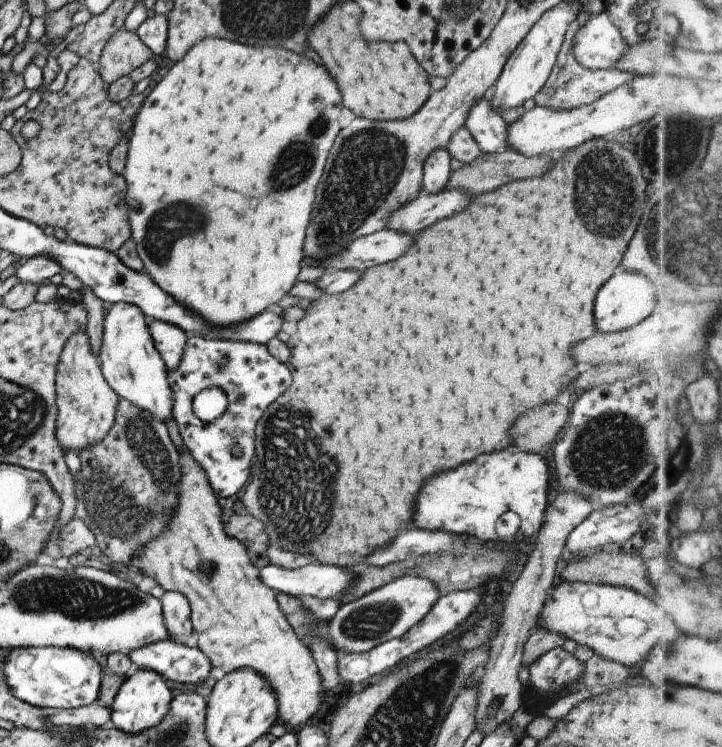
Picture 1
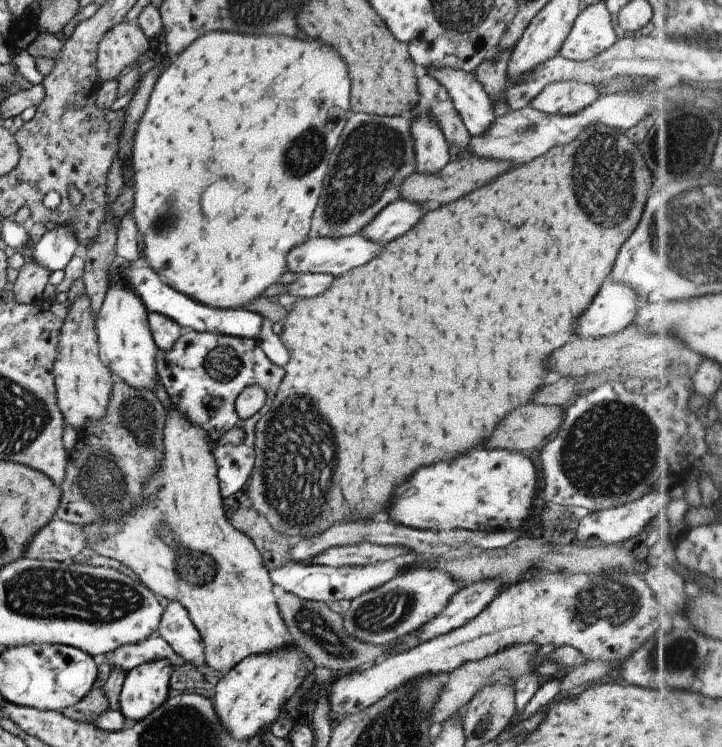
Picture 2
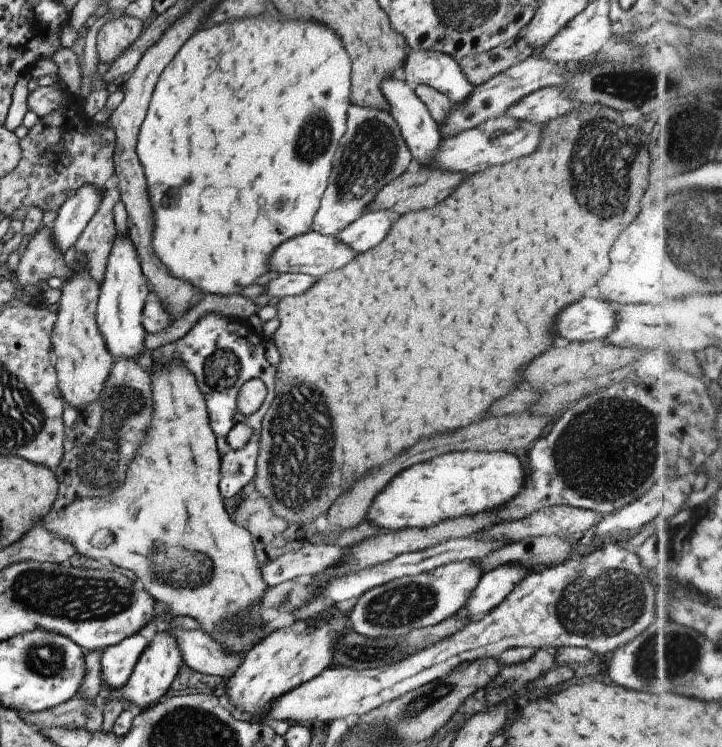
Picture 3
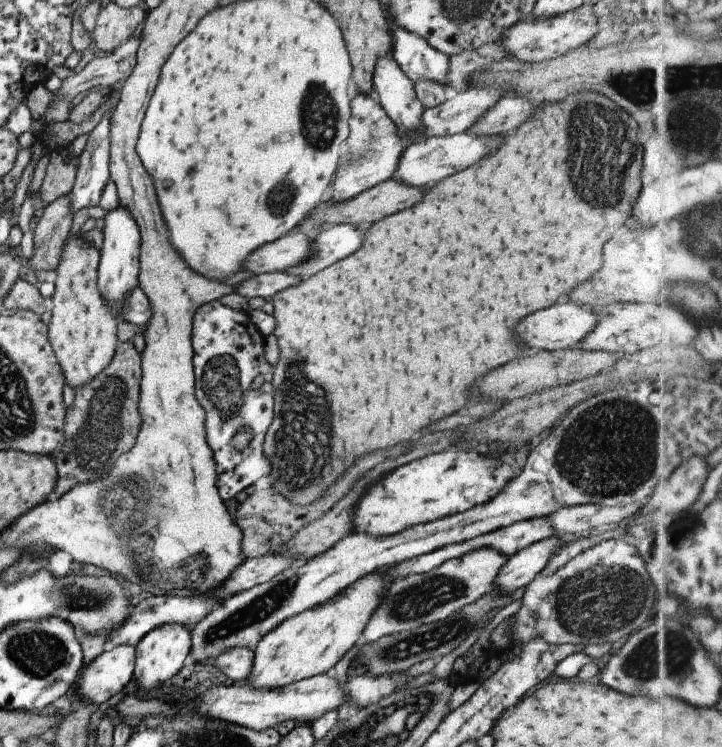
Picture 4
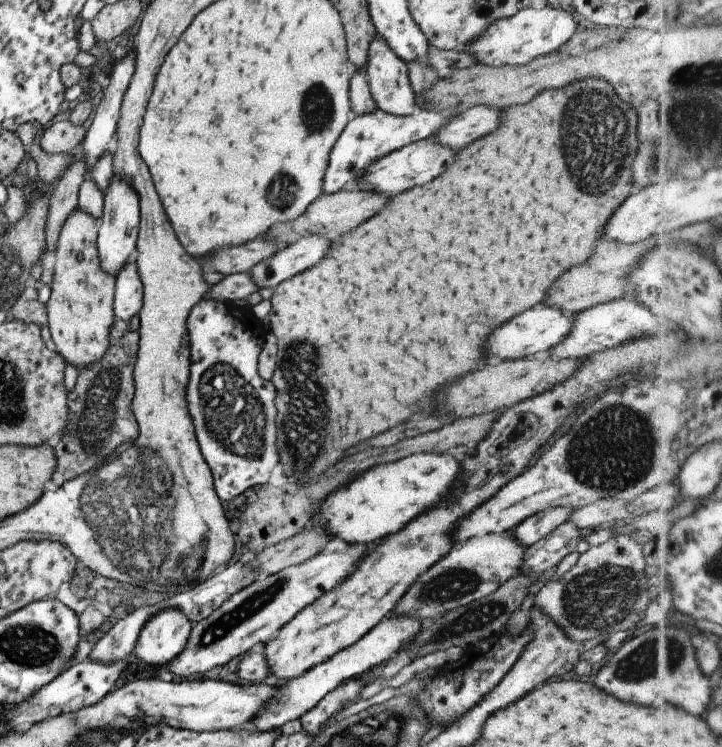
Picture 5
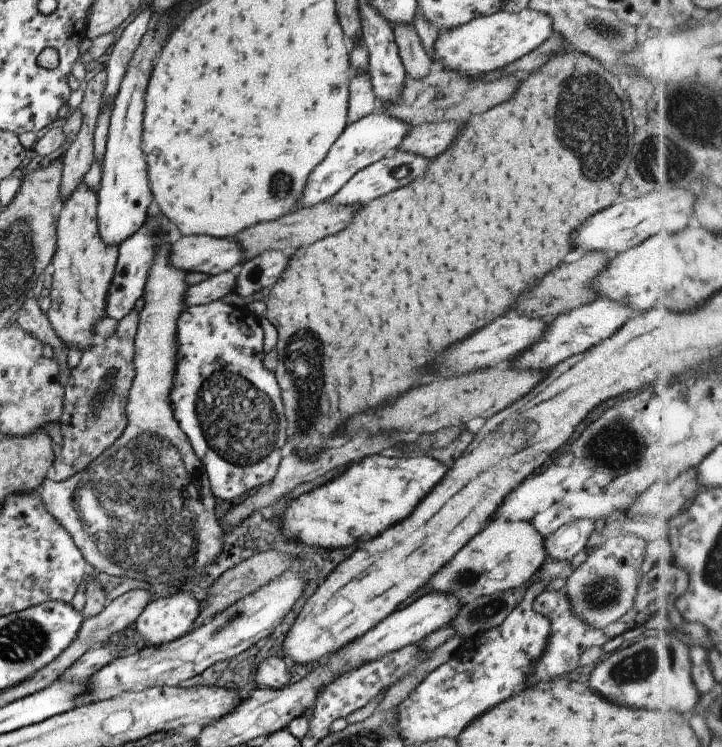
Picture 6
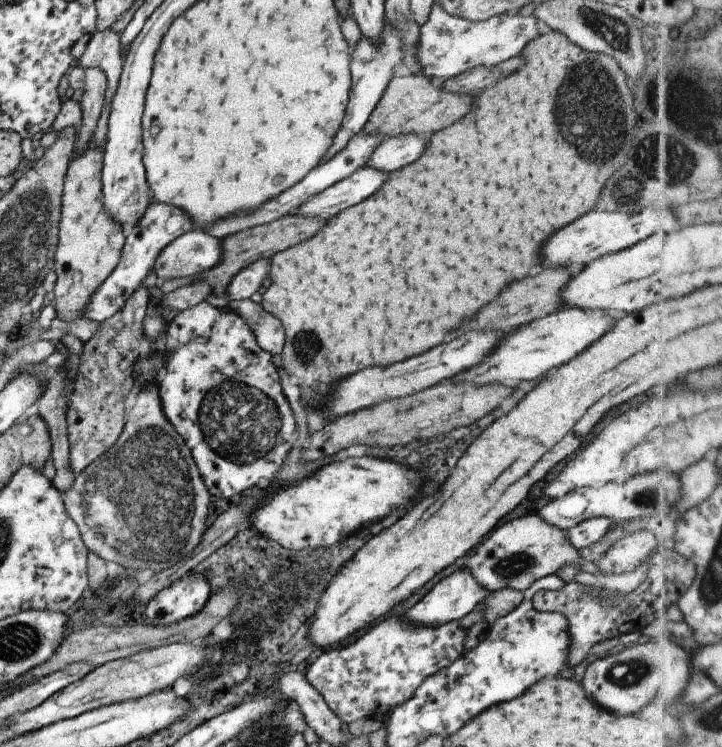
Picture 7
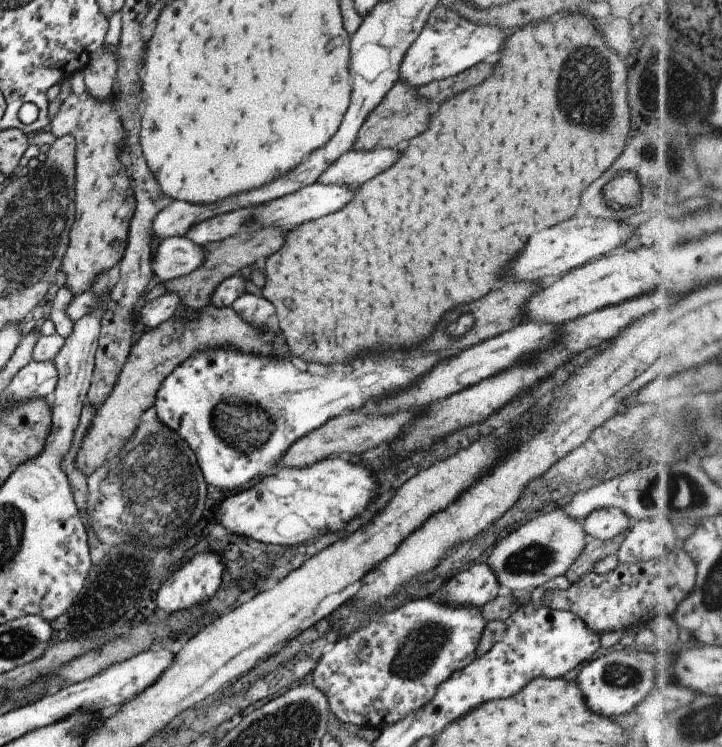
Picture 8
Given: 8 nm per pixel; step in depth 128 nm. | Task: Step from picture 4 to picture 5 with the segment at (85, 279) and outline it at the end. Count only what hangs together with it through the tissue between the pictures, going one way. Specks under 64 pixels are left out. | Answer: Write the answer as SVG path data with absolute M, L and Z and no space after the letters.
M80 208L62 224L56 244L56 263L53 269L51 295L46 305L47 326L67 364L86 368L102 360L109 350L110 326L114 314L116 274L104 272L97 250L98 220Z

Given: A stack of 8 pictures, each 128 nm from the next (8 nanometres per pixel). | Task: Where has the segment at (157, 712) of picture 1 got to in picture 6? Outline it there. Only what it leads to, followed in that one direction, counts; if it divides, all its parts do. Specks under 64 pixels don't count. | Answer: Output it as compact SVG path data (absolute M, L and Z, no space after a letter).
M180 591L170 598L151 601L134 624L140 638L146 643L146 647L160 647L190 633L200 610L200 601L194 594Z

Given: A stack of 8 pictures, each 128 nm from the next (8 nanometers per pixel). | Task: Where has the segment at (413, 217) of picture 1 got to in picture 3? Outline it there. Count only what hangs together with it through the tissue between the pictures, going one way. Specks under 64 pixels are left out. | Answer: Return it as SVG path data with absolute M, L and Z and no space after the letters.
M382 210L368 211L358 220L348 224L342 232L338 232L334 238L356 254L366 252L374 246L378 246L384 240L384 234L388 234L394 226L396 216L391 212L382 212Z

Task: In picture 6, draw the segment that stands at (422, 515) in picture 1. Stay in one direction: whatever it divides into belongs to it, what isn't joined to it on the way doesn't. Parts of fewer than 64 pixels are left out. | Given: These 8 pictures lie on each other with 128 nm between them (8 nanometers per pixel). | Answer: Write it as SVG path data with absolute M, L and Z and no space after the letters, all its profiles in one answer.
M368 456L365 457L360 463L353 463L350 466L346 466L345 472L340 474L338 477L335 477L332 481L328 481L327 484L318 486L315 490L312 490L310 493L302 494L300 497L292 500L285 509L283 513L283 526L280 528L282 532L287 536L288 534L292 535L292 538L289 538L295 543L303 543L304 545L309 545L312 547L319 548L345 548L356 544L356 542L366 542L378 534L382 534L384 530L388 530L390 526L402 522L406 516L410 516L410 512L414 510L414 506L426 496L426 494L420 494L420 492L428 492L436 482L440 482L444 478L444 474L448 472L448 466L434 460L434 458L428 458L428 456L418 456L418 458L386 458L386 456Z

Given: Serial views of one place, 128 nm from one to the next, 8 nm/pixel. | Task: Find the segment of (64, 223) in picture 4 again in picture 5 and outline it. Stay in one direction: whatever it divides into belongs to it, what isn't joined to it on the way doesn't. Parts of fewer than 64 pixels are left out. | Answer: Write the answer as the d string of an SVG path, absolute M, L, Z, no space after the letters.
M77 153L76 160L66 168L66 172L57 183L56 190L51 191L48 220L46 221L45 252L55 250L62 224L72 216L78 208L78 190L85 180L88 170L84 158Z

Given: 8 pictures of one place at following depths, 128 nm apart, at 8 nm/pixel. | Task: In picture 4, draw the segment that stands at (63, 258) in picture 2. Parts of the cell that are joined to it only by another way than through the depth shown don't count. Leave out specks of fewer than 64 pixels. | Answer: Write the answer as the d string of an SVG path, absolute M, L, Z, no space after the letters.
M105 113L99 124L90 130L86 146L76 158L77 175L70 196L72 213L88 206L98 206L108 184L112 113Z

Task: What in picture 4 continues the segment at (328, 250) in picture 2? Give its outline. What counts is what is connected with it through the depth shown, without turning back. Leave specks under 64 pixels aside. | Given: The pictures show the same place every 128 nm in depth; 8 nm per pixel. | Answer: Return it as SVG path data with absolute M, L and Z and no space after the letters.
M294 230L264 246L257 248L246 262L242 264L242 271L250 271L254 275L262 273L284 273L288 268L296 268L302 264L302 260L308 260L312 252L312 239Z

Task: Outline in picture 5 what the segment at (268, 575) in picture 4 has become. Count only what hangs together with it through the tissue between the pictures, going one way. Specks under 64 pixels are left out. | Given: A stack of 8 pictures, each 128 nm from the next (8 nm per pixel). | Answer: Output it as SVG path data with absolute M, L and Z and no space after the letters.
M237 562L236 564L230 564L223 571L216 572L211 575L205 582L190 588L185 593L177 593L171 598L164 600L163 602L154 605L142 605L141 607L134 609L130 614L127 614L124 619L120 619L112 630L106 632L106 636L102 640L96 642L96 646L90 652L89 659L94 662L100 662L100 664L114 664L114 662L125 662L128 655L134 652L134 647L142 632L142 626L150 620L150 616L158 614L160 610L166 610L166 608L180 608L180 612L186 614L186 618L189 618L192 624L198 621L204 620L214 609L218 608L225 600L228 600L230 596L234 596L237 592L240 592L242 588L250 586L256 579L261 578L258 572L252 570L250 563Z

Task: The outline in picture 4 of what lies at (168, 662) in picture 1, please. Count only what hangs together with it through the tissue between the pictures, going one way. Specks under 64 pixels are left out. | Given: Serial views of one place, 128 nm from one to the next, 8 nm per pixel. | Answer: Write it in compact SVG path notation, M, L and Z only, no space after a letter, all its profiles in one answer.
M116 646L80 668L70 693L103 708L129 684L134 669L135 647Z

